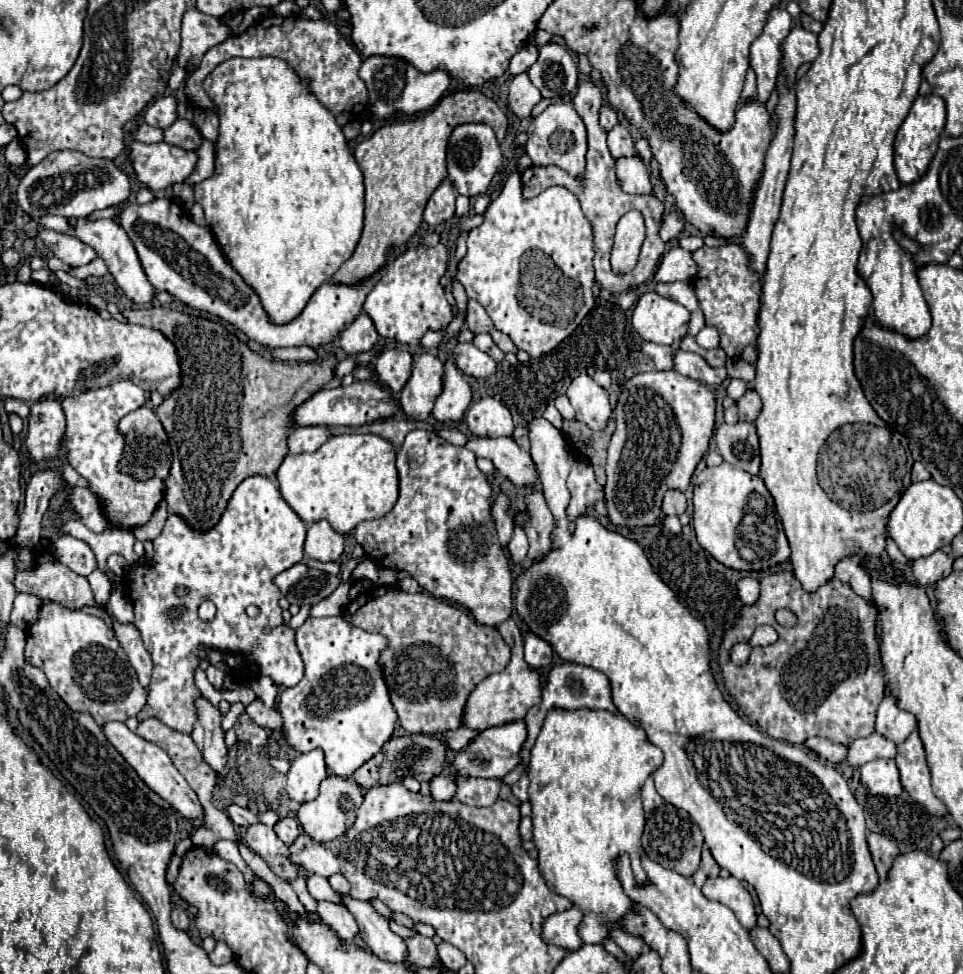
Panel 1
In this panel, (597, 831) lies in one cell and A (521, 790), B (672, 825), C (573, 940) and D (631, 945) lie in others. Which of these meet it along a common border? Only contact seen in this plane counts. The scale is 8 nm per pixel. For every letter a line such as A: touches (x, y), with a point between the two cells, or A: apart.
A: touches (528, 786)
B: touches (642, 834)
C: touches (581, 922)
D: touches (612, 928)

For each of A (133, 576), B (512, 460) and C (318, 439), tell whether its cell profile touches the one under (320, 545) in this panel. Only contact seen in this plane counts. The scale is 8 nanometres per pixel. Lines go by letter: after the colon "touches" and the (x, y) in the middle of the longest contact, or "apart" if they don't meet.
A: touches (304, 541)
B: apart
C: apart

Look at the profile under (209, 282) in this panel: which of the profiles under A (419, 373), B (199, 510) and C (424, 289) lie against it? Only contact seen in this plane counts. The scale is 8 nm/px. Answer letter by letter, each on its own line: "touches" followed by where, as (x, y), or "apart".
A: apart
B: touches (202, 313)
C: touches (370, 289)

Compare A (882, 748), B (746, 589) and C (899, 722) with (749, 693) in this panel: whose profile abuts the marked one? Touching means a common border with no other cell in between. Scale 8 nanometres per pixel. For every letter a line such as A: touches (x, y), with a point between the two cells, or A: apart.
A: touches (861, 737)
B: touches (758, 597)
C: touches (877, 709)

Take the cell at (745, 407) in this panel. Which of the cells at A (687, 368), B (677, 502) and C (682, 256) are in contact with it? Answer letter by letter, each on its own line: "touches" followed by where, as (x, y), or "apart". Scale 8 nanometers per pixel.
A: apart
B: apart
C: apart

